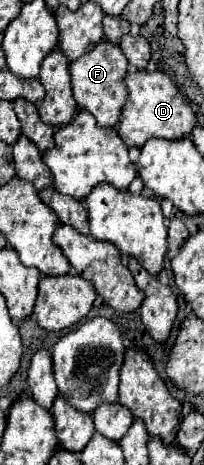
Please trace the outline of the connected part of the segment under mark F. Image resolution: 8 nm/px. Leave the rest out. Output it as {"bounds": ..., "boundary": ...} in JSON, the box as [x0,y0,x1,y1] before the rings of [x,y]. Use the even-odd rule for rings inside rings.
{"bounds":[70,40,128,126],"boundary":[[[100,40],[76,62],[70,62],[74,98],[84,110],[88,110],[98,120],[98,126],[118,124],[120,110],[128,98],[128,88],[122,82],[126,70],[128,70],[128,60],[124,58],[124,52],[120,50],[118,44],[112,44],[108,40]]]}

